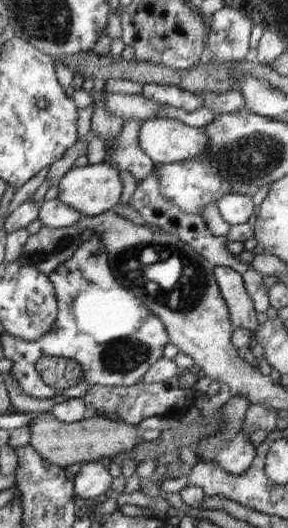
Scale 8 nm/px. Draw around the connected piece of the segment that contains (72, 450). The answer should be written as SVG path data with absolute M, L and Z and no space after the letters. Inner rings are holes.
M50 412L32 415L29 423L31 431L31 447L48 462L66 468L73 463L89 463L90 461L108 461L117 453L130 451L139 443L139 433L132 424L120 419L97 416L83 419L75 423L64 423L57 420Z

